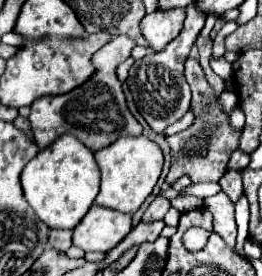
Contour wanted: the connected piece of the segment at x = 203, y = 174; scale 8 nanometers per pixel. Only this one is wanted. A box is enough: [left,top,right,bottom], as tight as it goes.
[167,57,239,183]

